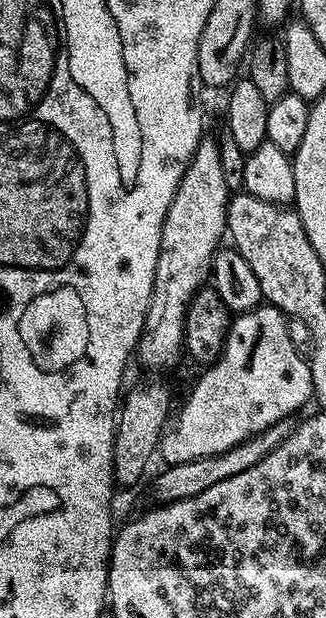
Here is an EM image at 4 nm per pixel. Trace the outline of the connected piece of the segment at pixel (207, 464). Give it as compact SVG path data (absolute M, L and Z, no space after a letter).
M281 419L261 435L245 439L243 443L232 449L224 449L224 453L216 453L212 457L200 457L196 461L184 461L167 466L162 469L166 471L160 472L155 477L150 491L158 498L155 500L159 504L174 503L177 499L196 497L196 493L204 493L204 489L212 489L212 485L216 485L219 481L224 481L228 477L236 477L236 473L244 473L247 469L252 469L252 465L256 465L261 459L268 457L268 453L272 453L272 449L282 442L280 431L287 431L291 435L294 429L295 424L290 419Z

